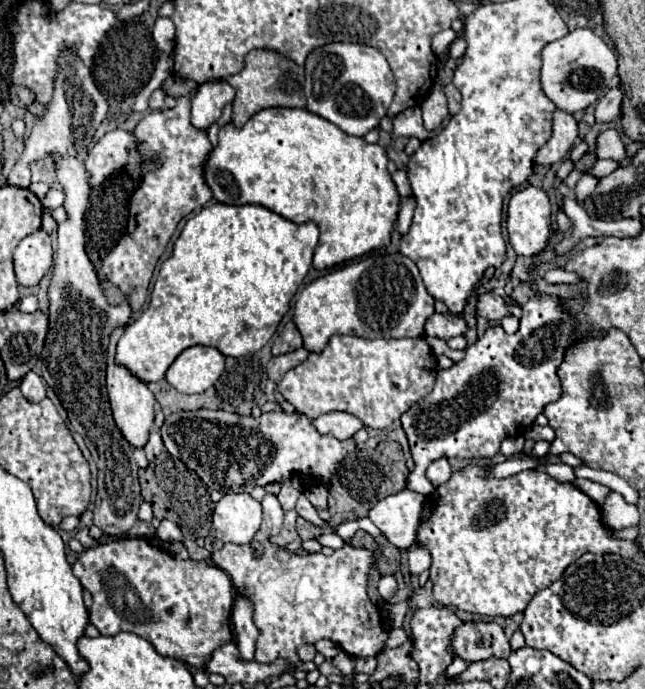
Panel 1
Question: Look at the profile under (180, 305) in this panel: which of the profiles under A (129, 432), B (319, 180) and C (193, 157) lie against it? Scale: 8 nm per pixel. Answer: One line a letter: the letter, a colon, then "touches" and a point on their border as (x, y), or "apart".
A: touches (123, 365)
B: touches (303, 221)
C: touches (199, 209)

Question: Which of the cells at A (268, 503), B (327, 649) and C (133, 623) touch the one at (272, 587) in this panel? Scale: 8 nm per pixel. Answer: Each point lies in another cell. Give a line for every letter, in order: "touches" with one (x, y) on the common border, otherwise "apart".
A: touches (254, 550)
B: touches (330, 641)
C: touches (225, 572)

